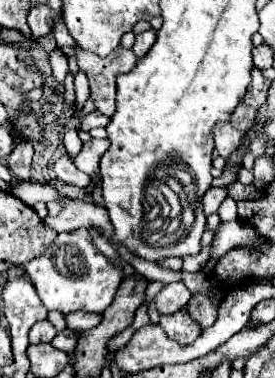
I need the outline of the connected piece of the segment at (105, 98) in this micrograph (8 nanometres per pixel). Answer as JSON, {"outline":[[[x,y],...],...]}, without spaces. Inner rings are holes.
{"outline":[[[79,49],[79,67],[87,73],[91,85],[91,97],[95,107],[105,115],[113,117],[115,113],[115,91],[117,91],[117,75],[129,73],[137,59],[131,49],[115,49],[109,57],[97,57],[89,51]]]}

